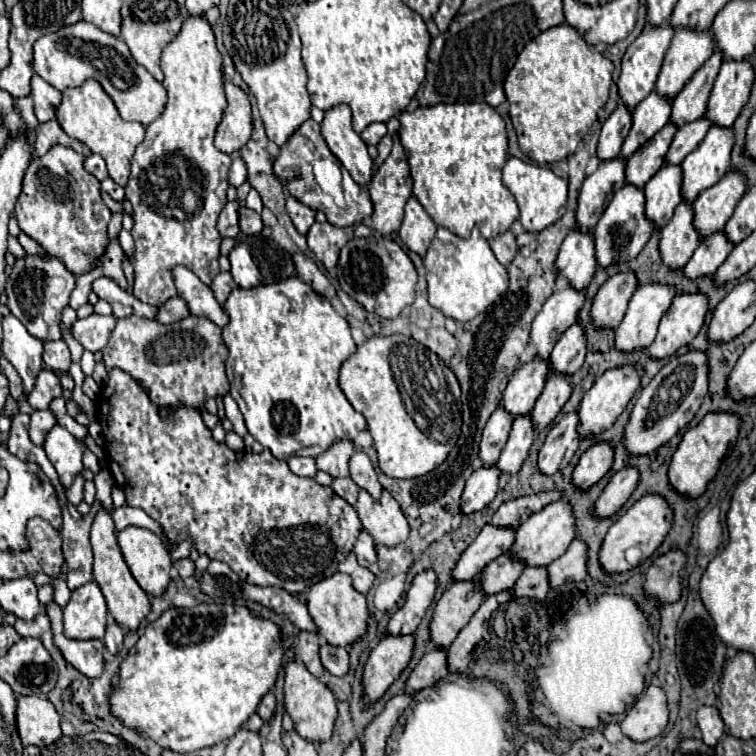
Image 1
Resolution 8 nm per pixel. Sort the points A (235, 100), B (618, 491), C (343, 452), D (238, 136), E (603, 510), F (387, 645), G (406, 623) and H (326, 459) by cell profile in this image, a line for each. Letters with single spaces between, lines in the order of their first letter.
A D
B E
C H
F
G

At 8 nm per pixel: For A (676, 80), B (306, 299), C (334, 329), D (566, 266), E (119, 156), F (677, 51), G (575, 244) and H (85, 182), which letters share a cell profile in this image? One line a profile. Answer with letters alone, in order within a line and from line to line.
A F
B C
D G
E
H

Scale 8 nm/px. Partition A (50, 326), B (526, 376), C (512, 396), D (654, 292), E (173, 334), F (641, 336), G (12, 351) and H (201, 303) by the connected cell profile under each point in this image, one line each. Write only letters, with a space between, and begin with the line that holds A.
A
B C
D F
E
G
H

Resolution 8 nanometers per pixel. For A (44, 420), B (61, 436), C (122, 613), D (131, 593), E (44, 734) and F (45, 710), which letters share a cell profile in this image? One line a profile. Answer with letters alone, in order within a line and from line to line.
A
B
C D
E F

